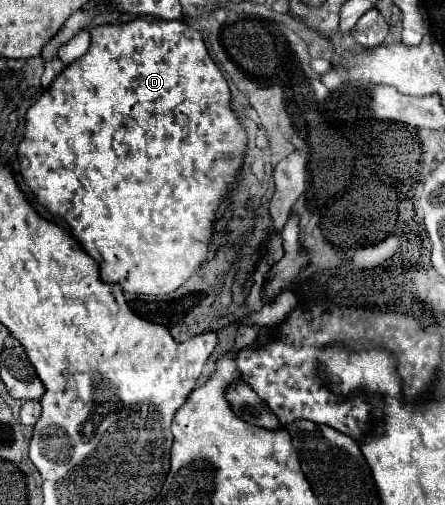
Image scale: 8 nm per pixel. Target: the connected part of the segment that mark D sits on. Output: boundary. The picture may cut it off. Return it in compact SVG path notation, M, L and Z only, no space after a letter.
M140 16L124 24L104 24L90 30L90 48L76 62L68 64L60 76L38 96L38 100L26 112L24 138L18 144L20 174L32 196L42 204L48 214L66 222L72 236L82 244L82 248L100 264L102 280L120 284L126 292L134 294L168 294L174 292L184 280L202 264L208 252L208 240L212 236L214 210L224 198L228 186L234 182L242 156L246 150L246 132L240 118L230 108L228 82L222 76L216 62L210 58L202 34L182 20L162 20L154 16Z

